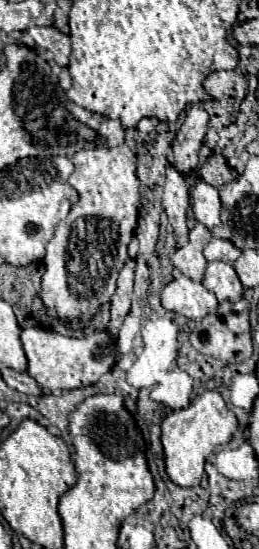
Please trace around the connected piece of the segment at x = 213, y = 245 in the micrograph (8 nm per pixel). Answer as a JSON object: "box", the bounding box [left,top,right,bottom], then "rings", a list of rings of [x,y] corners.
{"box":[205,239,241,263],"rings":[[[211,239],[209,245],[205,247],[205,259],[207,261],[227,261],[233,263],[241,255],[241,249],[237,249],[233,243],[227,239]]]}

